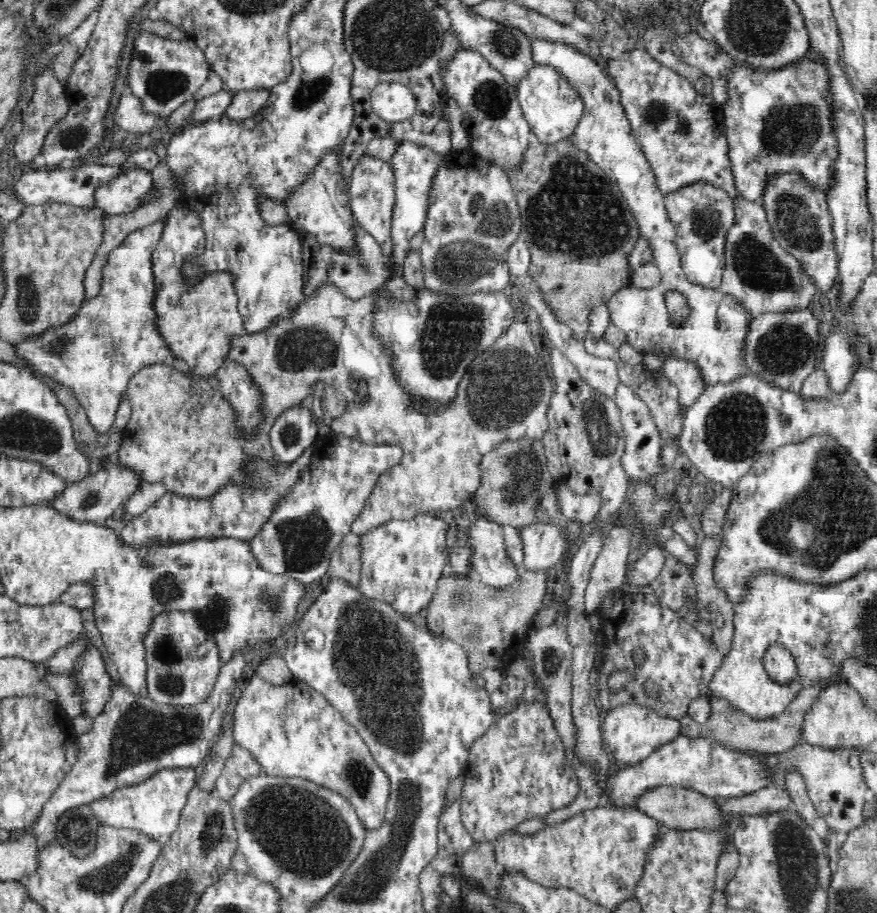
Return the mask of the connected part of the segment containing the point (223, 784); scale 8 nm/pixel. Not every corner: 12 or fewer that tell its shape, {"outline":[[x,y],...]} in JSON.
{"outline":[[234,743],[214,793],[230,800],[261,769],[250,751]]}

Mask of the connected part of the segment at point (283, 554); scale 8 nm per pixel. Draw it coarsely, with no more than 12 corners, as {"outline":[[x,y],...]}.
{"outline":[[331,432],[248,542],[262,570],[326,575],[403,456]]}

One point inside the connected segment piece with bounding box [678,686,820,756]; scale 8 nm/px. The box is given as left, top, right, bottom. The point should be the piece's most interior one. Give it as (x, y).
(736, 729)

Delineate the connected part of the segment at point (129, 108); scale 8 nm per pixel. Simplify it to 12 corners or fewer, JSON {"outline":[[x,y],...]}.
{"outline":[[125,90],[112,122],[134,134],[166,129],[166,118],[149,116]]}

